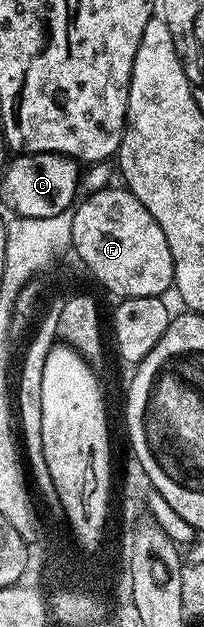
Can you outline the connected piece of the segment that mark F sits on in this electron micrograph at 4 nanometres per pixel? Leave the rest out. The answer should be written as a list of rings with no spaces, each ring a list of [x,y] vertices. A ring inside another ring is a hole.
[[[124,186],[101,188],[98,192],[88,193],[84,199],[72,209],[71,245],[78,251],[84,271],[90,272],[117,298],[161,297],[170,291],[173,288],[171,246],[167,246],[167,238],[163,238],[163,230],[159,230],[159,222],[151,218],[147,206],[143,206],[143,202],[139,202],[139,198]]]

